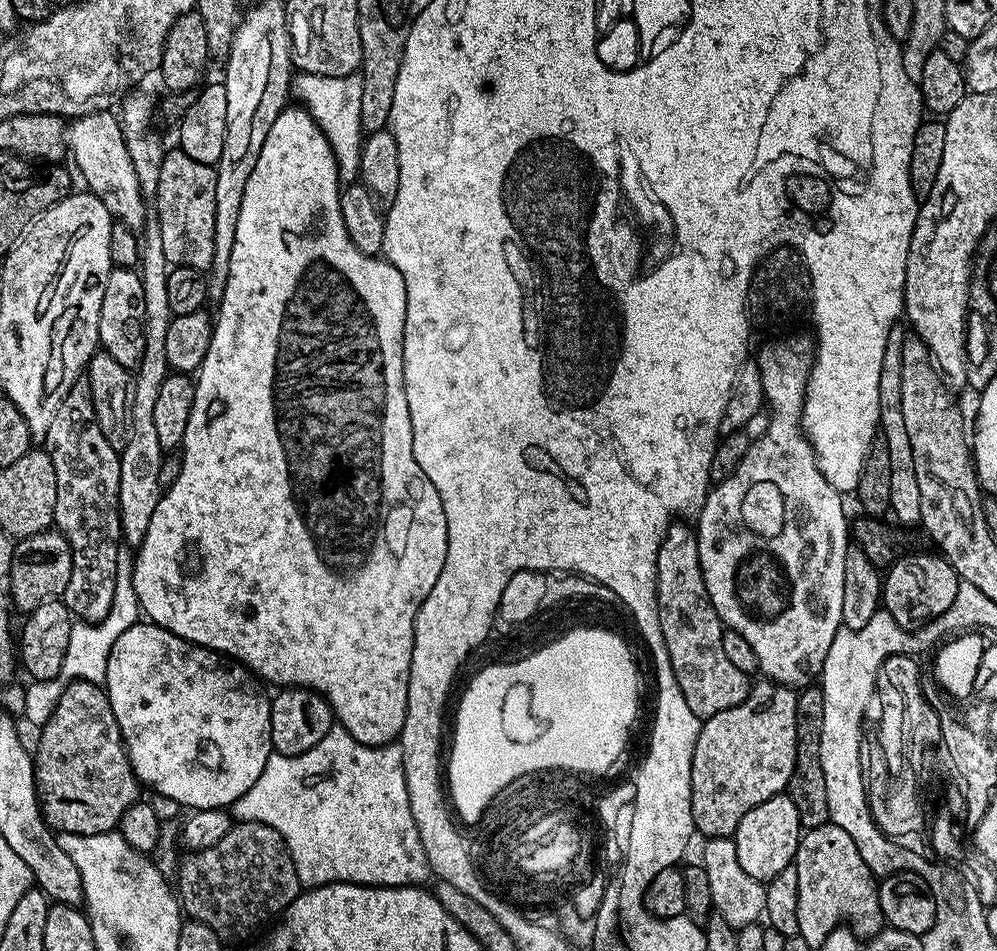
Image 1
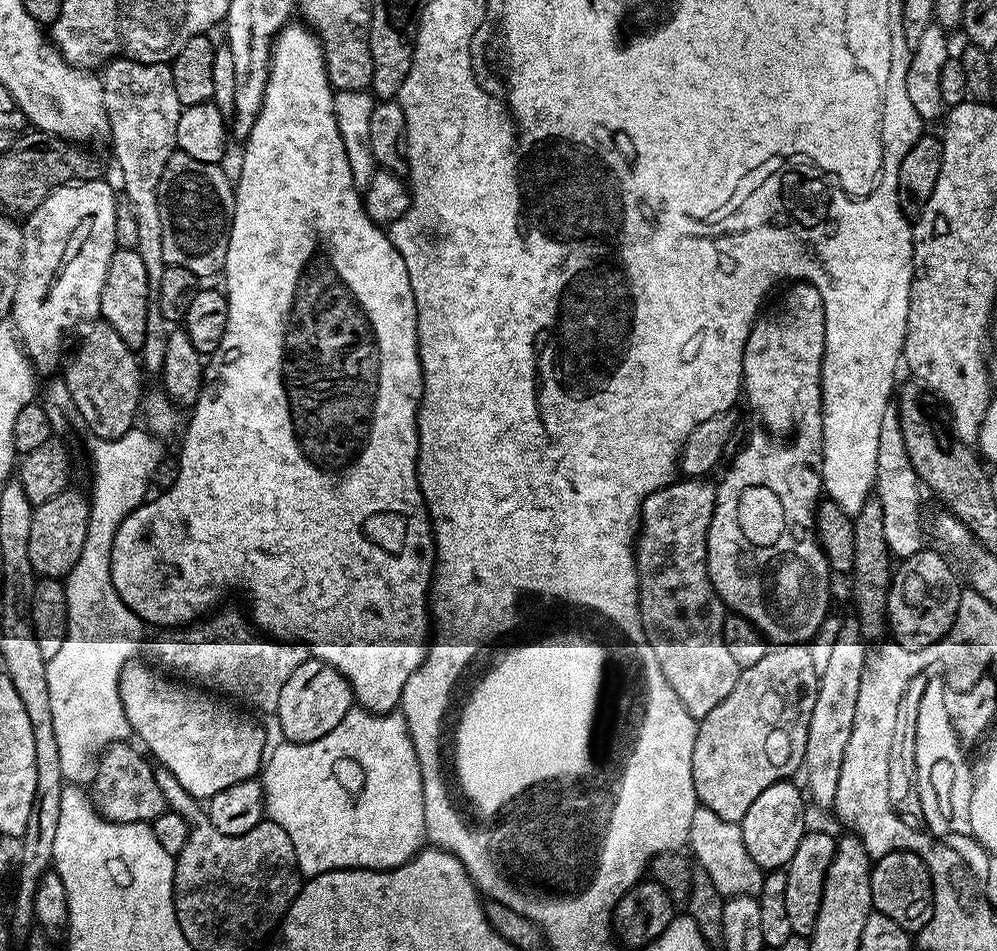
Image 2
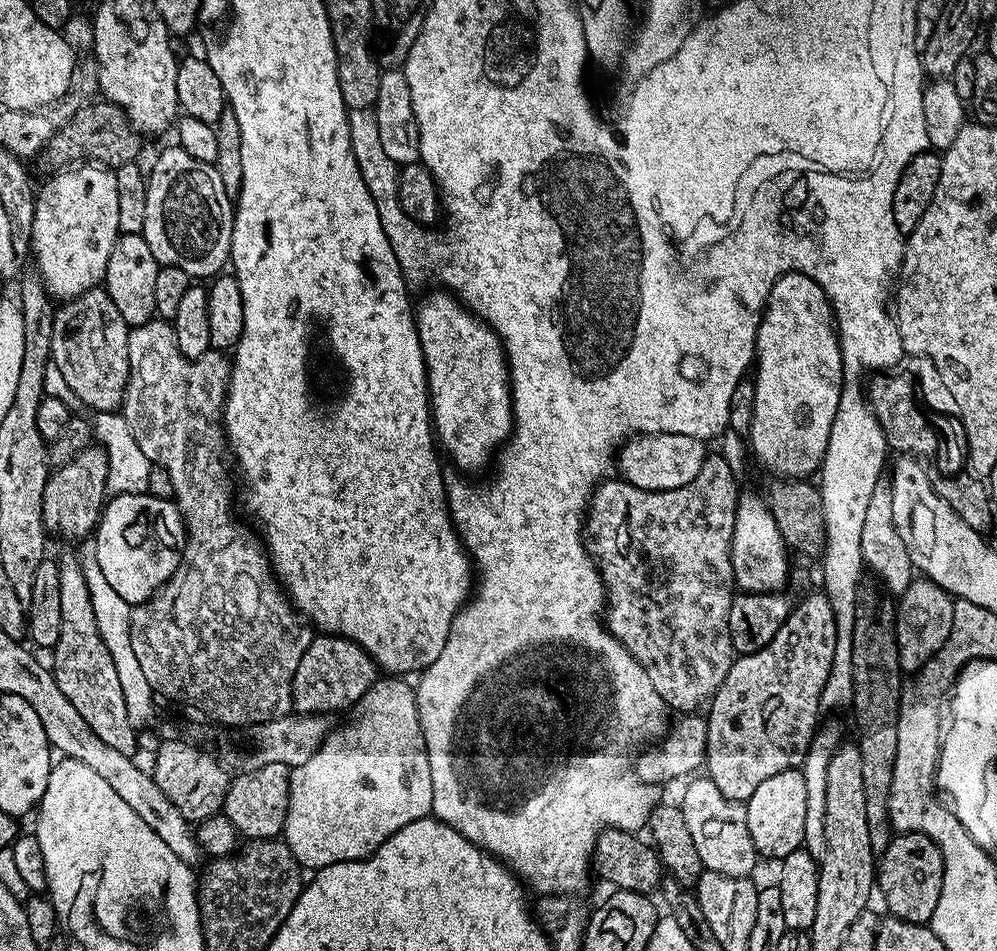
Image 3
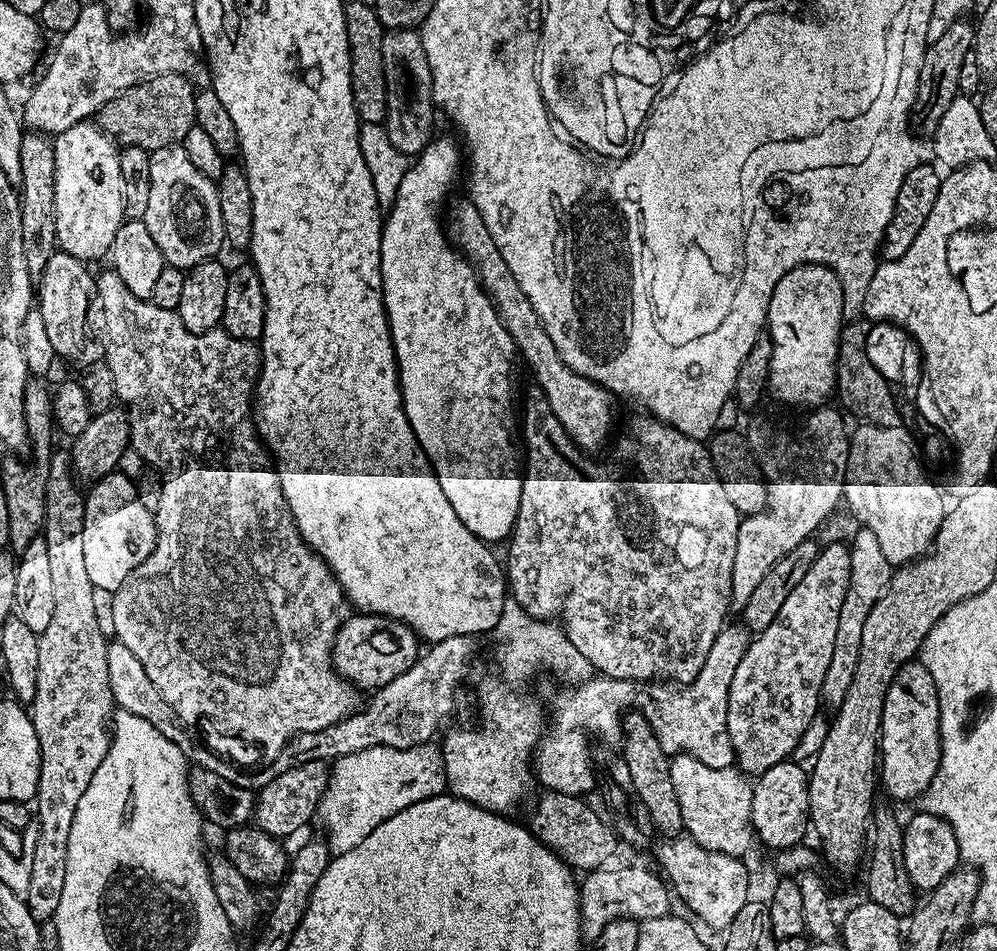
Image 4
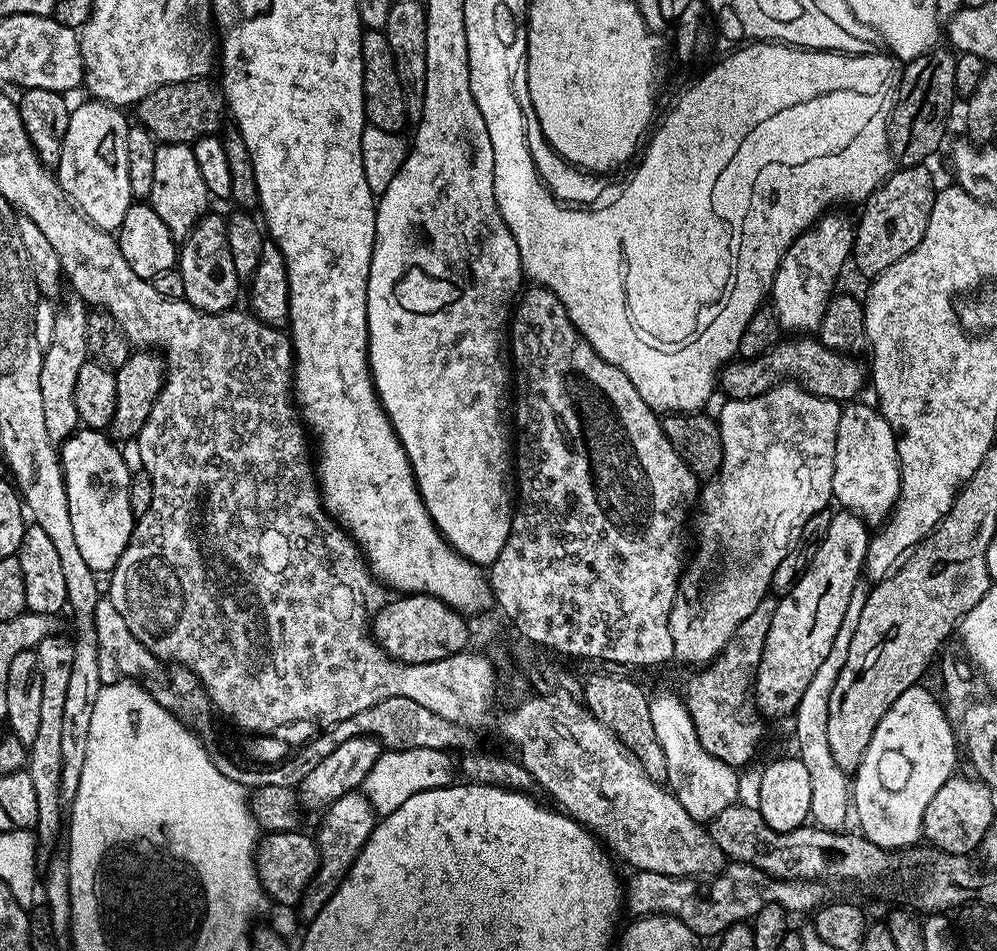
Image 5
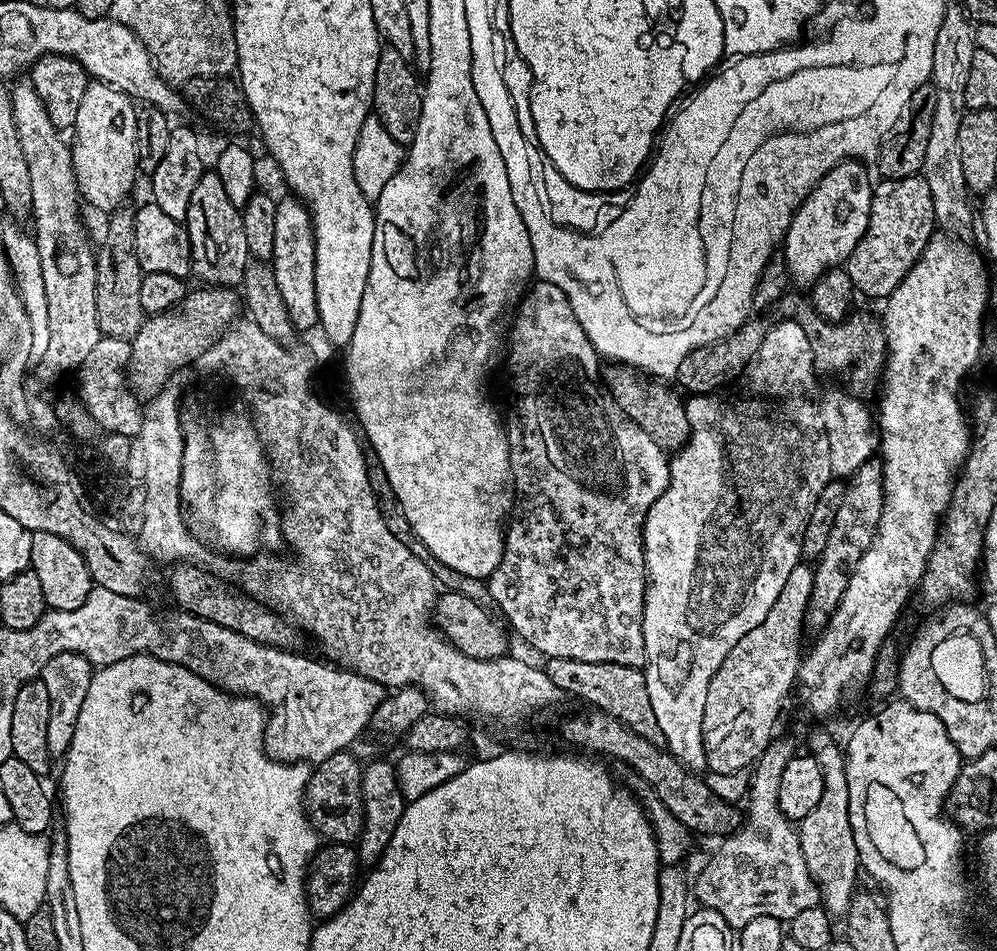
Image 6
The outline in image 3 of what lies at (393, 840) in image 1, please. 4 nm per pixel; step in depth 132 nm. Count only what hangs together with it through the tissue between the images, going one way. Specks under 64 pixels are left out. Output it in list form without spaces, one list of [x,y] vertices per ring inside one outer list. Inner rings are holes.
[[[380,678],[375,684],[366,690],[366,694],[360,699],[359,707],[364,708],[364,713],[357,720],[349,722],[345,728],[329,731],[322,746],[314,754],[310,754],[307,762],[302,766],[291,769],[290,778],[290,806],[286,810],[286,822],[282,839],[290,846],[294,858],[300,863],[301,869],[319,870],[326,866],[334,866],[338,862],[350,862],[351,860],[367,860],[373,856],[382,846],[382,842],[391,839],[393,834],[402,830],[402,826],[410,826],[410,822],[418,822],[423,816],[432,811],[432,799],[434,798],[434,782],[430,782],[430,758],[426,750],[426,738],[422,738],[422,722],[418,722],[418,706],[416,705],[416,690],[411,683],[404,678]]]

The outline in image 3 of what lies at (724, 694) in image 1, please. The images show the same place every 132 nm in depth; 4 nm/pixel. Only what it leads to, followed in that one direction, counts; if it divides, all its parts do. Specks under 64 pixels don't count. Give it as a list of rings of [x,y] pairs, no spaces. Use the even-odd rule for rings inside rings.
[[[710,454],[706,462],[702,462],[702,468],[698,470],[698,476],[694,482],[682,486],[678,490],[666,490],[665,492],[651,492],[642,490],[638,486],[629,484],[623,478],[605,479],[592,493],[590,507],[586,513],[586,547],[588,555],[596,561],[596,567],[600,569],[600,578],[604,581],[606,593],[606,616],[608,612],[607,631],[616,640],[623,644],[624,649],[633,656],[644,672],[654,682],[654,690],[663,698],[669,709],[677,708],[677,713],[692,714],[696,708],[707,705],[712,696],[722,686],[726,674],[730,674],[730,666],[734,659],[732,643],[730,642],[730,602],[734,595],[734,581],[732,579],[732,563],[730,562],[730,546],[732,545],[732,534],[734,532],[734,518],[736,517],[736,476],[728,465],[724,456]]]

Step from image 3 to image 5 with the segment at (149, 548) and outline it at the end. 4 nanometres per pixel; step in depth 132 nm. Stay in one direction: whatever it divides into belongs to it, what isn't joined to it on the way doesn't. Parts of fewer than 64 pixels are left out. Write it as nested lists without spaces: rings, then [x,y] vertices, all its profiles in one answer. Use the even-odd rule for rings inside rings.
[[[81,427],[58,448],[74,539],[78,541],[78,551],[86,566],[97,574],[111,573],[118,558],[122,558],[134,527],[128,493],[133,473],[128,472],[121,449],[104,435],[103,431]]]

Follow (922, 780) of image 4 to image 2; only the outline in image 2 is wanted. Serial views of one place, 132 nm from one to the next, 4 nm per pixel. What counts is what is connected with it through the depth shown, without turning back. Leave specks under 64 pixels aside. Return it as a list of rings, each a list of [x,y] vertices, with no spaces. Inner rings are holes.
[[[928,551],[899,561],[889,586],[887,627],[896,635],[895,643],[911,652],[939,645],[940,636],[951,633],[962,595],[951,566],[938,553]]]

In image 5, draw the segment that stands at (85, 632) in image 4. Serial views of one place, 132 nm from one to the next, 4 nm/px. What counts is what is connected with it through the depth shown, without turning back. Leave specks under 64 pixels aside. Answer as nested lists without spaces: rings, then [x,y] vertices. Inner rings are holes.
[[[69,295],[64,309],[57,311],[53,318],[53,334],[48,348],[43,349],[44,361],[40,385],[42,386],[42,411],[46,417],[46,434],[53,442],[63,442],[81,427],[78,410],[74,410],[74,381],[78,378],[78,370],[88,361],[88,343],[86,342],[86,326],[88,312],[79,296]],[[59,634],[47,636],[44,641],[36,645],[35,652],[38,654],[38,670],[42,674],[42,707],[38,734],[34,742],[26,752],[26,771],[30,774],[30,779],[34,782],[34,799],[38,801],[38,822],[34,829],[39,843],[52,844],[56,840],[56,835],[61,835],[62,824],[60,828],[60,807],[62,801],[60,798],[60,770],[62,766],[62,705],[66,702],[66,682],[70,678],[70,666],[72,665],[72,649],[74,647],[71,639],[63,640]]]

